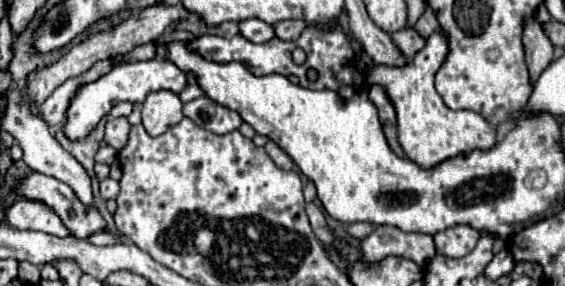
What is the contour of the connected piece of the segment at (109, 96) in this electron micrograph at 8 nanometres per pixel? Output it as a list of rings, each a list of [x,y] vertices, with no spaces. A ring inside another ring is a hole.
[[[149,59],[149,61],[137,61],[137,63],[121,63],[115,65],[109,73],[105,73],[103,77],[99,77],[93,83],[85,83],[77,89],[75,97],[69,103],[67,109],[67,121],[63,127],[63,133],[69,141],[81,141],[85,139],[91,131],[95,131],[97,123],[109,115],[109,111],[113,109],[113,105],[121,103],[121,101],[131,101],[131,103],[143,103],[145,97],[153,91],[173,91],[173,93],[181,93],[181,89],[185,87],[187,77],[185,73],[171,61],[167,59]]]

